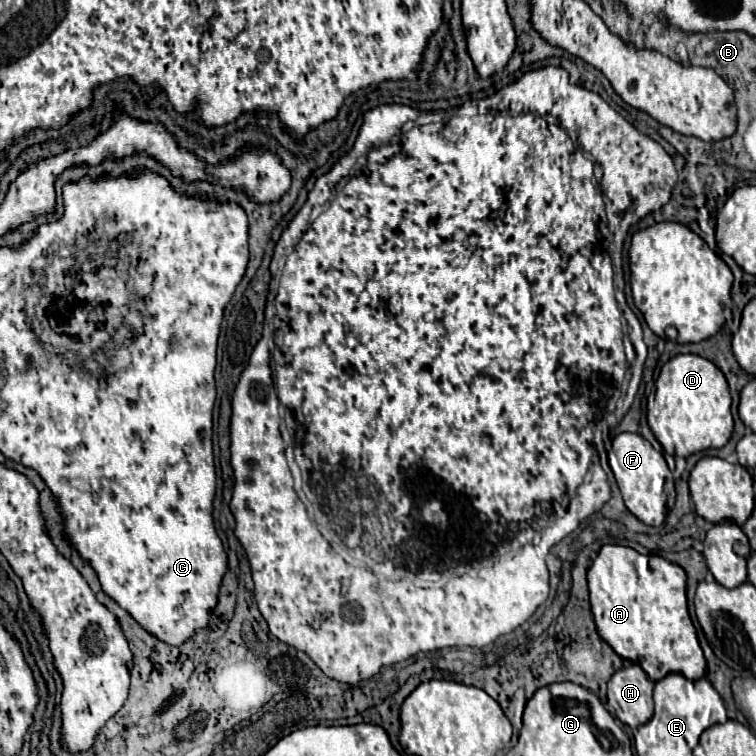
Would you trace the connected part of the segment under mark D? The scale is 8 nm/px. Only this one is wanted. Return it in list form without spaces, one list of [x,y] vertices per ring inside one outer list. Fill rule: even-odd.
[[[675,355],[671,357],[663,367],[655,380],[652,393],[647,397],[647,421],[655,435],[655,439],[661,443],[663,451],[675,457],[689,457],[697,451],[705,451],[711,447],[723,447],[731,433],[733,433],[733,417],[731,417],[731,395],[727,381],[723,373],[707,359],[699,355]]]

